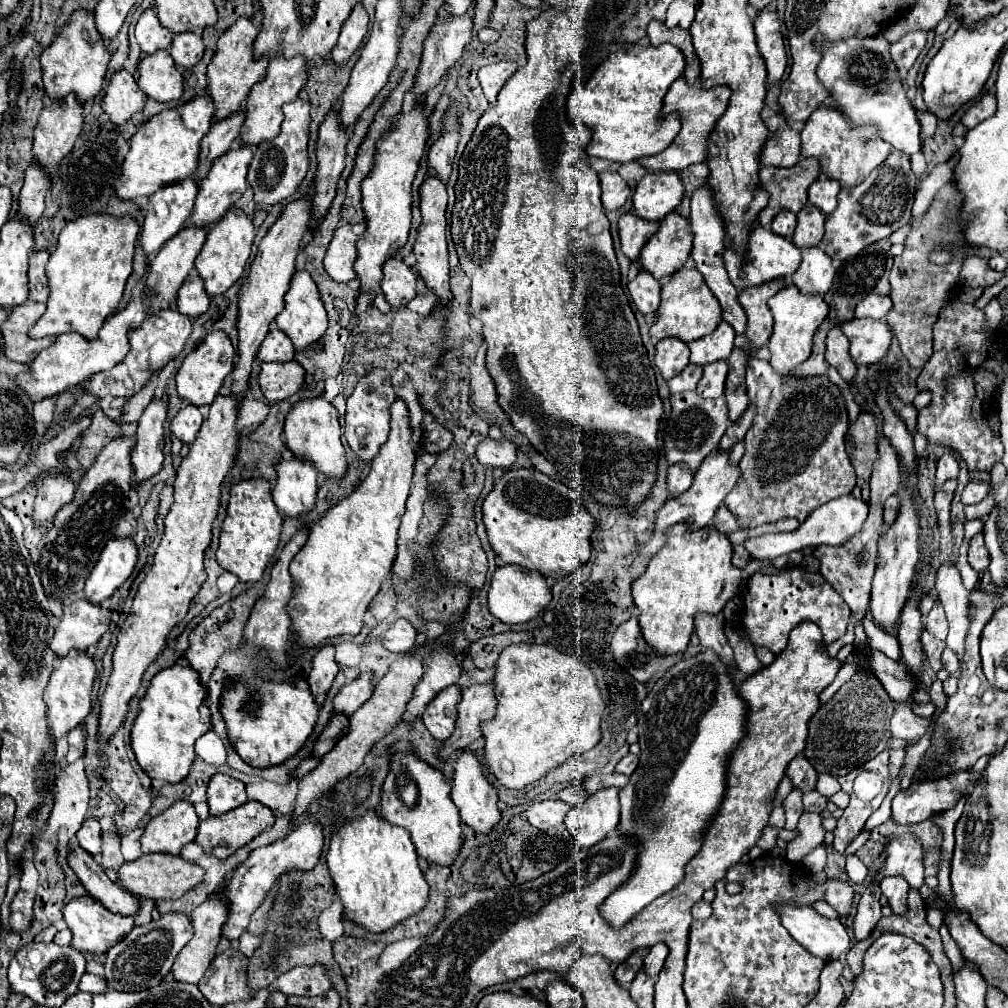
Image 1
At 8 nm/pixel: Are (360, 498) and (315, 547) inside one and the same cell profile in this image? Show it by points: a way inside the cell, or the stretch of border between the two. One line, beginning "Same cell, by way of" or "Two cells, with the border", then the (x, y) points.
Same cell, by way of (330, 535)

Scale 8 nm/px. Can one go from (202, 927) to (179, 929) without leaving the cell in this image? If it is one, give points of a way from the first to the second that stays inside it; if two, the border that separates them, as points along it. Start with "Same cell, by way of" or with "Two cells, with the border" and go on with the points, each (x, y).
Two cells, with the border (171, 972), (177, 955), (179, 955), (181, 949), (189, 943), (193, 936), (193, 926), (190, 926), (188, 914)

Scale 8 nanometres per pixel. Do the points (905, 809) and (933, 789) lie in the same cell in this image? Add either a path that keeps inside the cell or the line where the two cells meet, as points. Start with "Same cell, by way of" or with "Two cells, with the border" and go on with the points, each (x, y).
Same cell, by way of (919, 800)

